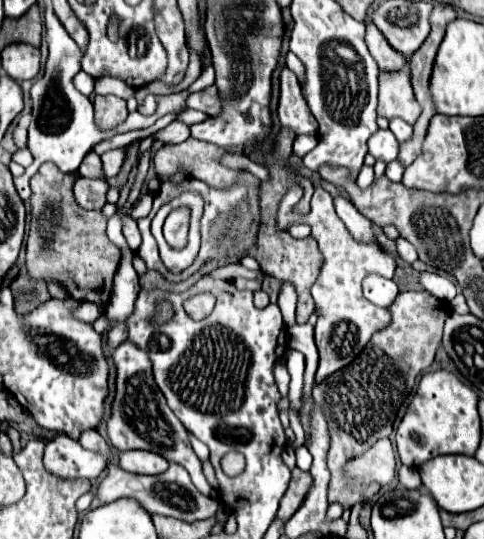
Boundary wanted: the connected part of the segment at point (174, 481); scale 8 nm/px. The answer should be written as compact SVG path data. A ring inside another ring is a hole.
M108 459L106 461L106 477L100 481L100 485L96 489L96 497L100 503L110 503L110 501L116 501L120 497L132 497L150 515L154 515L154 513L170 515L170 517L176 517L182 521L200 521L200 519L212 517L218 511L218 501L202 495L192 485L186 469L182 469L182 465L174 465L174 463L168 467L166 473L162 473L158 477L142 477L142 475L126 473L122 467L112 463L112 459Z

